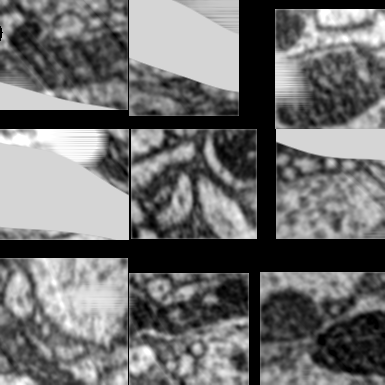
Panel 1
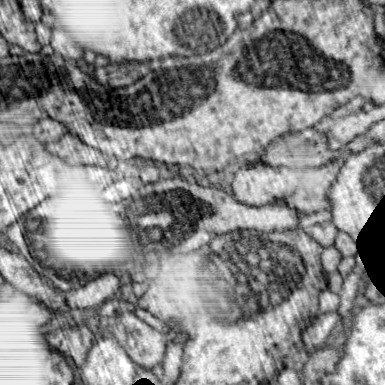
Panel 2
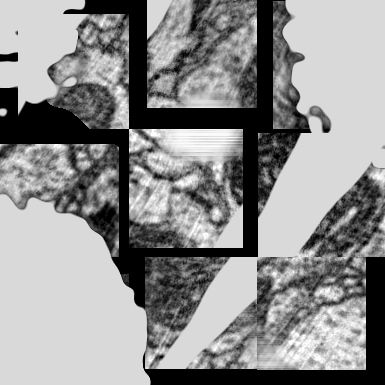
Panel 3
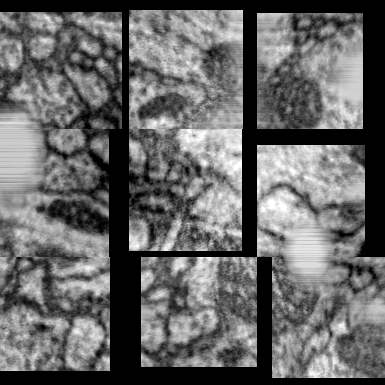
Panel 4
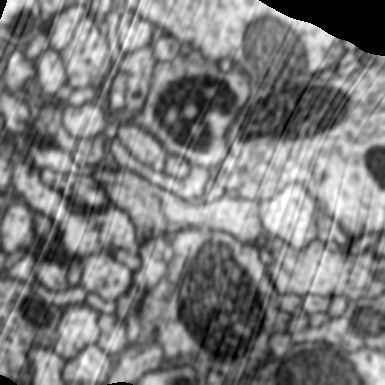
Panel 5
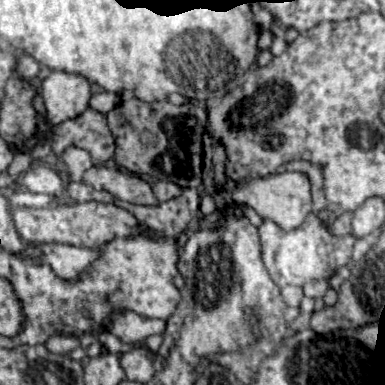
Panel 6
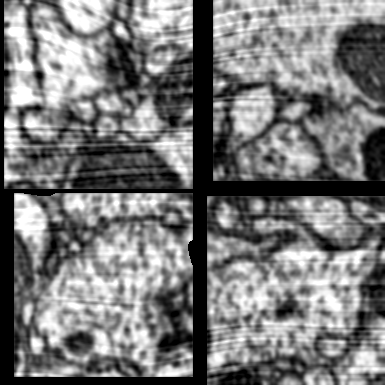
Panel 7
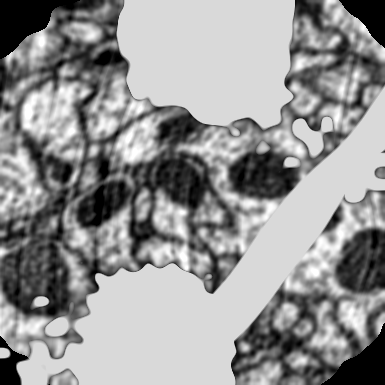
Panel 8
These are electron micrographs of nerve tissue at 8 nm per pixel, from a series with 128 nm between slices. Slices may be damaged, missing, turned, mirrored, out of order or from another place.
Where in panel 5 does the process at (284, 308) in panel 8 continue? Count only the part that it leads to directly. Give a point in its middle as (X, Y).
(85, 121)

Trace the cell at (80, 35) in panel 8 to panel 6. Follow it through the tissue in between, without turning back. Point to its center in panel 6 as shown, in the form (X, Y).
(371, 215)

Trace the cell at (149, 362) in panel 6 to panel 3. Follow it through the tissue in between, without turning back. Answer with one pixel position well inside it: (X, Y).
(157, 162)

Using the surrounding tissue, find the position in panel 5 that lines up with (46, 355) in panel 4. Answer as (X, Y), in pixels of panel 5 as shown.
(37, 340)

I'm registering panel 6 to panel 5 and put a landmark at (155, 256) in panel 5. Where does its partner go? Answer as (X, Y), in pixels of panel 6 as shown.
(155, 283)

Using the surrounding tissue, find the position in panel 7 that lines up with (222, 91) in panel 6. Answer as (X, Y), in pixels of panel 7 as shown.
(27, 295)

